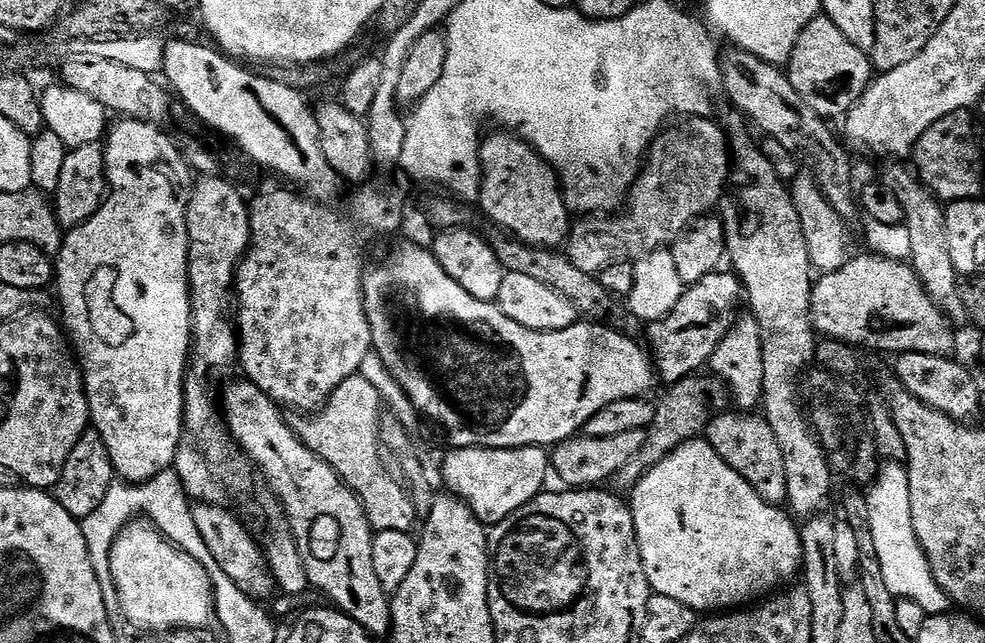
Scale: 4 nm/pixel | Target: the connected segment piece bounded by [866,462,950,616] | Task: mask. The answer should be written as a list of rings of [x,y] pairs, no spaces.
[[[900,462],[885,463],[877,471],[876,478],[867,489],[866,495],[870,510],[870,530],[873,532],[878,561],[882,566],[882,576],[886,580],[890,594],[901,600],[918,602],[925,616],[941,616],[949,611],[948,595],[938,586],[930,562],[914,534],[907,467]]]

